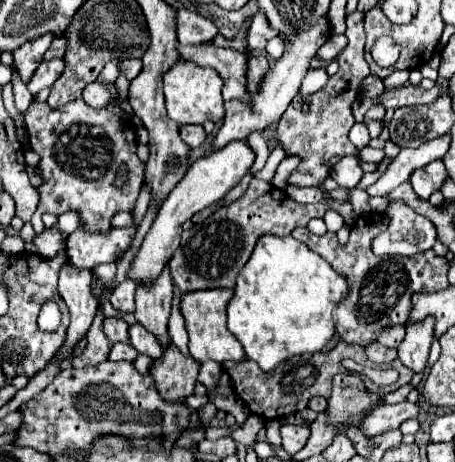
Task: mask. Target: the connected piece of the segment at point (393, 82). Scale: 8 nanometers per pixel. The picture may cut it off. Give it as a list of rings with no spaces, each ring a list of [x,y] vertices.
[[[396,70],[383,80],[383,84],[386,89],[393,89],[405,85],[408,80],[408,70]]]

